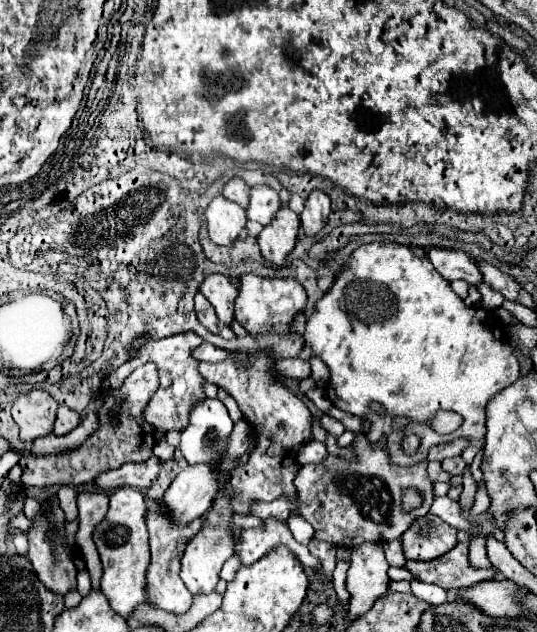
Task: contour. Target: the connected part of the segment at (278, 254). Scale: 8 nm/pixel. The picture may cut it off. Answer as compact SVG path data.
M281 208L275 220L265 226L257 238L263 258L275 266L285 266L289 254L297 244L299 226L299 216L289 208Z

